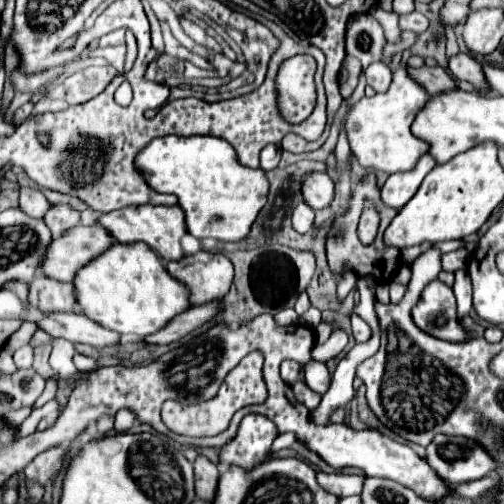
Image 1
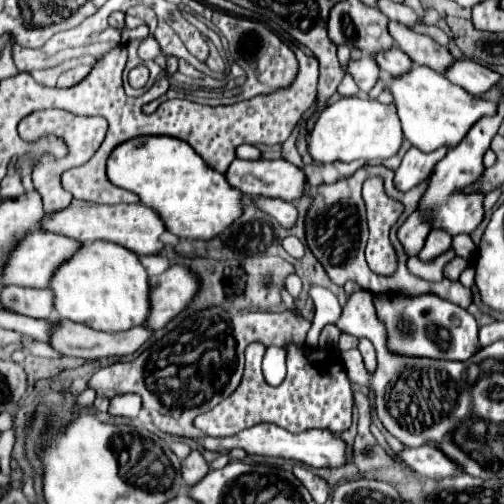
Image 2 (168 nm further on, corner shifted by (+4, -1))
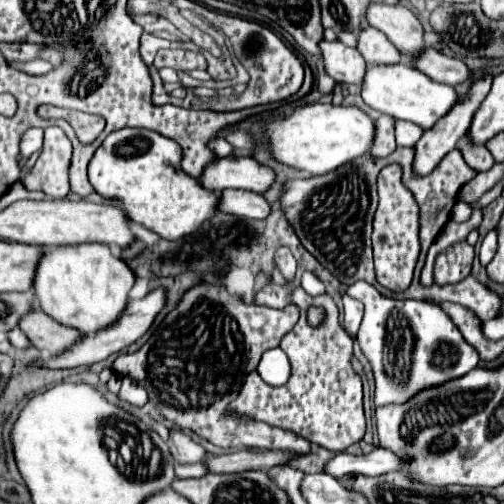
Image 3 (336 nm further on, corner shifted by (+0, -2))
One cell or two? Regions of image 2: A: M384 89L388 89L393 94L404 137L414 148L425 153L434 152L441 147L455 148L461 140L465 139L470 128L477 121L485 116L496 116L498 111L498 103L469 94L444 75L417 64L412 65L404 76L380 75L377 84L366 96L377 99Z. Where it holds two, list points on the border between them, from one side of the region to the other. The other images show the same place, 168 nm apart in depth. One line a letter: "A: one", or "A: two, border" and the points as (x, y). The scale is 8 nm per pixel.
A: one

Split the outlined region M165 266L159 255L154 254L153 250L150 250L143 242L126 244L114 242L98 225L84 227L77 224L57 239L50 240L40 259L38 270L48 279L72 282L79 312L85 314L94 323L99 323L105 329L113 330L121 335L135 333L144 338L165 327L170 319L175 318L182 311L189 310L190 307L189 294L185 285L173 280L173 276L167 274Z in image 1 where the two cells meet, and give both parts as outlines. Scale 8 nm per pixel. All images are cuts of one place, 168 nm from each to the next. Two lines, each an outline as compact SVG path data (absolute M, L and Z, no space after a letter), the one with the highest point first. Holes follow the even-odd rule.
M77 224L50 240L38 264L39 273L58 282L73 282L79 268L107 250L112 242L100 226Z
M112 242L112 246L107 250L96 255L83 267L79 268L74 275L74 298L77 298L79 312L85 314L88 319L99 323L105 329L113 330L121 335L125 333L135 333L146 337L154 331L165 327L170 319L175 318L182 311L189 310L189 294L183 283L173 280L173 276L168 275L165 270L166 264L163 264L159 255L154 254L143 242L118 243Z

